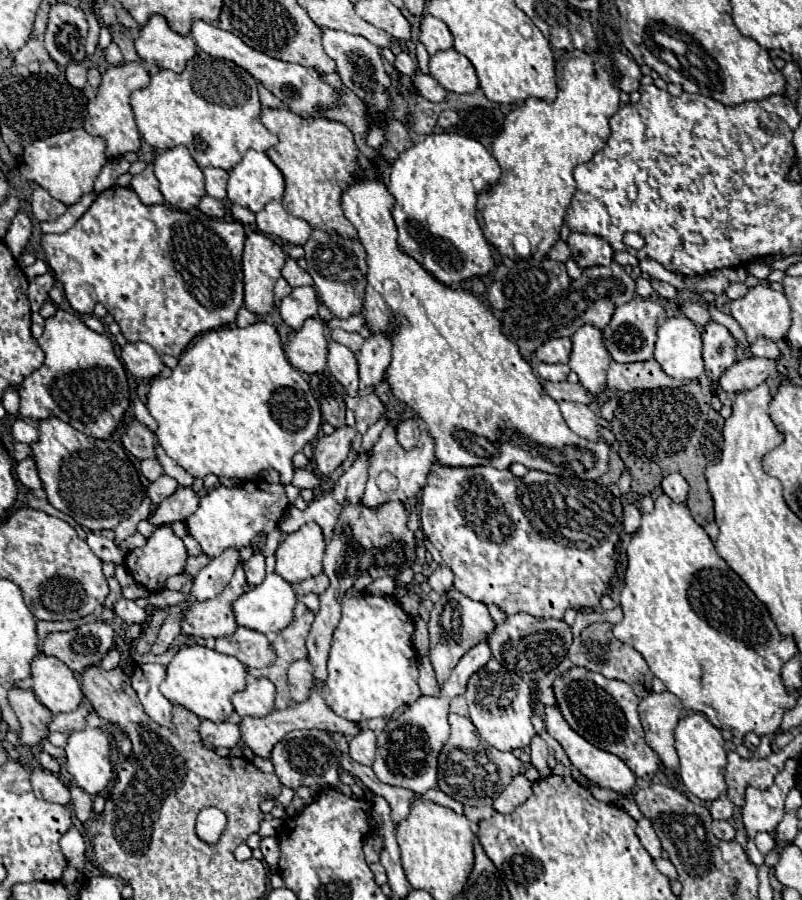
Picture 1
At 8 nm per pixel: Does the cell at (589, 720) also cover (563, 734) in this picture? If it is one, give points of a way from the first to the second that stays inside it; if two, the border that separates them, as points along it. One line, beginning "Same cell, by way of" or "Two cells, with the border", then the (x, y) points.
Two cells, with the border (556, 703), (572, 730), (575, 730), (582, 738), (588, 740), (596, 748), (616, 754), (634, 772), (638, 780)

